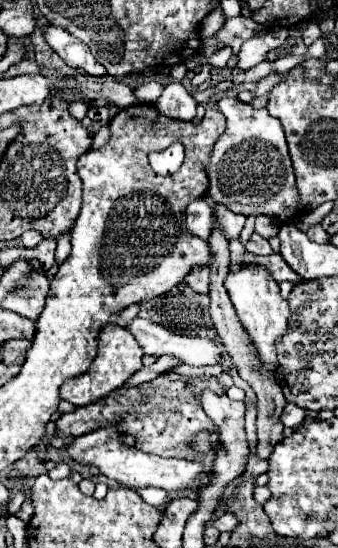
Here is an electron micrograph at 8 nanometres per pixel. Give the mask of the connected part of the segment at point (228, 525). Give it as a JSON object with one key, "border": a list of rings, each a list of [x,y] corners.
{"border":[[[223,513],[221,517],[217,517],[217,519],[213,521],[213,525],[215,525],[219,531],[233,531],[233,529],[237,527],[237,523],[239,523],[239,519],[237,519],[235,515],[231,515],[231,513]]]}

